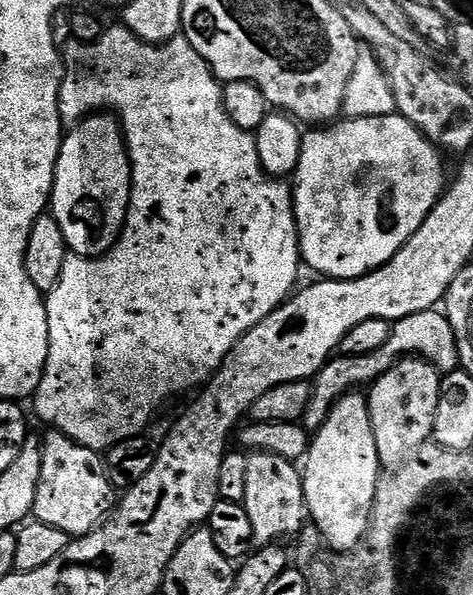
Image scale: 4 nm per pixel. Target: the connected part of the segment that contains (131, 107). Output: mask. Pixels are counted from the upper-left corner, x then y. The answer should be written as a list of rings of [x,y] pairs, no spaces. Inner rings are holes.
[[[116,24],[115,27],[104,29],[103,34],[95,42],[77,42],[70,41],[61,54],[63,65],[63,87],[61,88],[61,96],[59,97],[59,115],[63,121],[64,127],[70,128],[79,125],[84,118],[96,112],[110,112],[114,117],[118,118],[119,125],[123,132],[123,140],[127,143],[127,155],[131,158],[131,203],[127,209],[127,219],[123,225],[123,231],[119,234],[119,239],[115,241],[115,246],[106,254],[99,255],[98,258],[86,258],[80,254],[68,253],[65,260],[65,268],[61,268],[61,280],[57,280],[57,284],[52,290],[46,291],[45,301],[47,303],[47,319],[49,320],[49,360],[45,364],[45,372],[41,376],[41,384],[36,388],[33,395],[33,403],[35,402],[35,414],[43,422],[48,422],[48,427],[59,430],[65,436],[69,436],[77,444],[81,444],[90,450],[98,450],[106,452],[111,450],[117,444],[121,444],[130,438],[140,437],[144,433],[143,430],[151,422],[151,417],[155,414],[155,409],[162,404],[166,398],[171,398],[174,394],[179,394],[182,390],[191,390],[202,387],[204,384],[211,381],[212,376],[219,371],[221,364],[225,360],[225,356],[229,356],[231,349],[241,340],[241,336],[249,333],[257,324],[261,324],[261,320],[265,320],[265,316],[269,316],[278,306],[282,306],[288,298],[291,297],[296,289],[295,281],[299,278],[299,266],[301,267],[301,255],[299,252],[299,229],[297,228],[297,220],[295,219],[295,200],[293,190],[286,181],[278,178],[272,178],[270,174],[266,174],[263,170],[261,160],[257,156],[257,144],[255,143],[255,135],[252,131],[242,130],[237,128],[237,124],[233,124],[233,120],[229,120],[229,116],[223,107],[223,86],[220,79],[215,77],[210,66],[203,57],[192,48],[189,40],[182,36],[176,36],[164,42],[162,45],[151,45],[148,42],[143,42],[131,30],[122,24]]]

